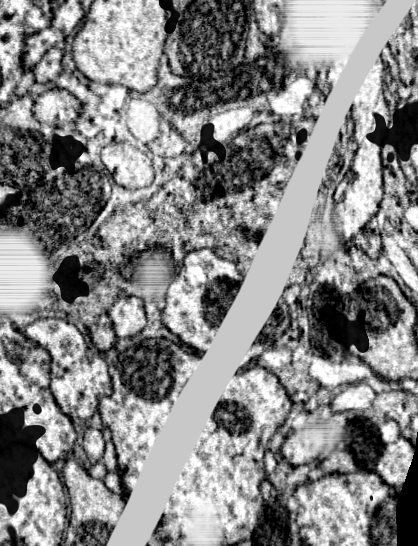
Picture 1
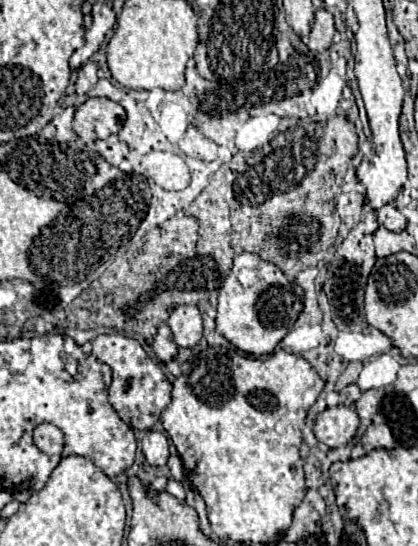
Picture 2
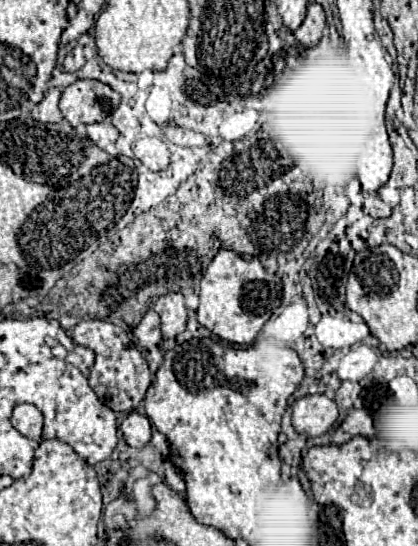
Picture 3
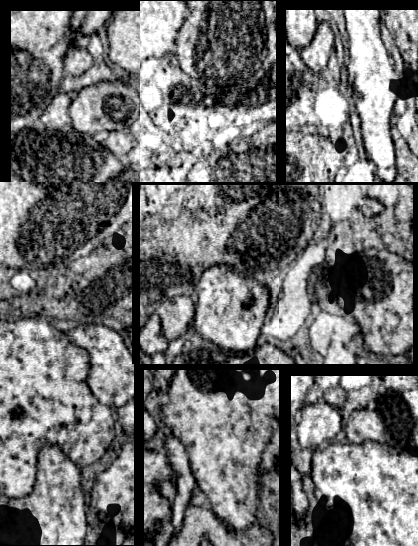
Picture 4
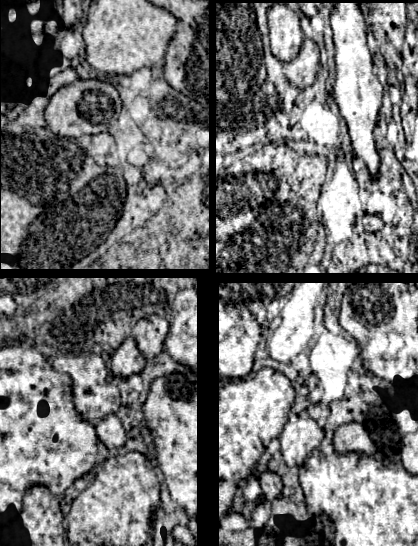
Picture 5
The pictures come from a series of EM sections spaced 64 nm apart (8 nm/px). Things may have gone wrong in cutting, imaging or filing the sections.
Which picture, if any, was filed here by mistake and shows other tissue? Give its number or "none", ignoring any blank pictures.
none

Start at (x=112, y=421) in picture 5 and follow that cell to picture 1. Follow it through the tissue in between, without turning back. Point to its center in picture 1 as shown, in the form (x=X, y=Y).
(x=93, y=442)

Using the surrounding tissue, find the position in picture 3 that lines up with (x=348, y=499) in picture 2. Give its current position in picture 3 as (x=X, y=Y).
(x=327, y=489)

